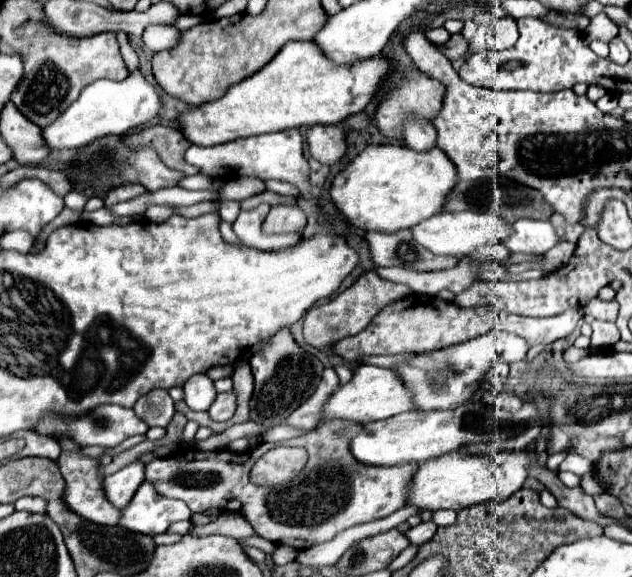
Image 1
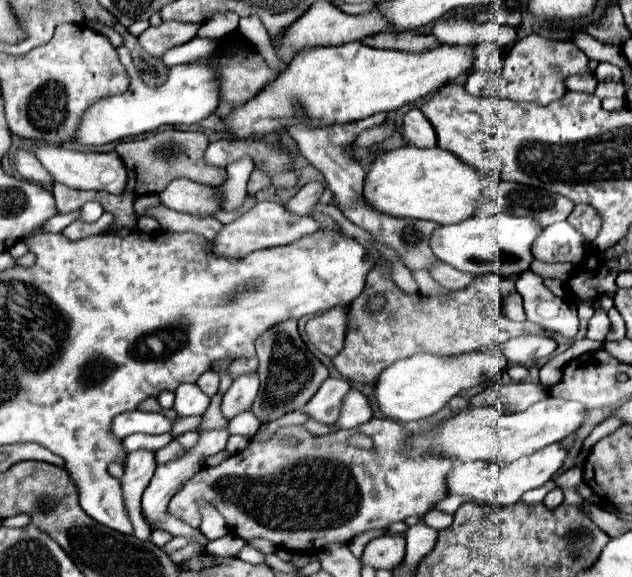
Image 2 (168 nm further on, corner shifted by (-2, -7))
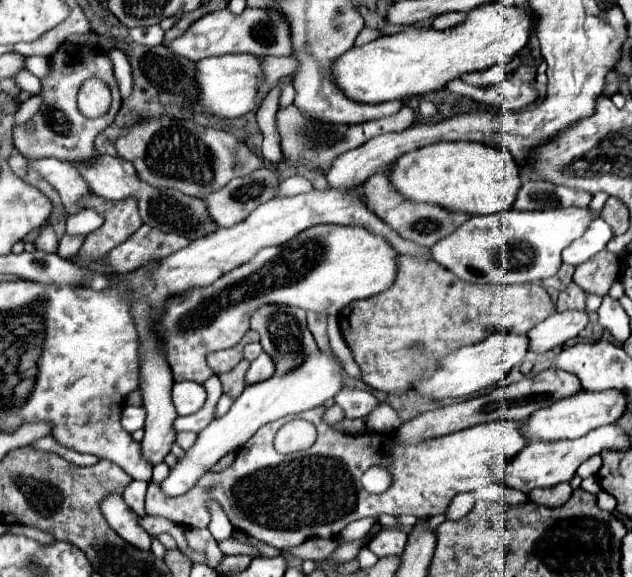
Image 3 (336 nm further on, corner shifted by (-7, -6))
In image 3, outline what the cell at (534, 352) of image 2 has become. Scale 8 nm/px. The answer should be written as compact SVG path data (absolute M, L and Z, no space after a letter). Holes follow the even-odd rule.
M587 311L553 313L551 317L545 319L545 323L539 323L535 329L529 331L529 349L539 353L551 351L563 345L567 339L577 337L587 323L589 323Z

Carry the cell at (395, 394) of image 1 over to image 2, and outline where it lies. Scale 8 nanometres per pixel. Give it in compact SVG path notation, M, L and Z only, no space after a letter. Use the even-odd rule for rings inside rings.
M480 350L464 356L432 356L416 354L388 366L374 384L374 396L380 412L396 422L412 422L436 414L452 396L472 388L484 380L500 376L506 368L506 358L496 350Z

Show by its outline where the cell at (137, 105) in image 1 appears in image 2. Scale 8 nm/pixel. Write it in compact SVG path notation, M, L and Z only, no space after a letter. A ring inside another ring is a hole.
M120 46L118 54L120 54L120 62L130 74L128 90L118 96L106 96L106 98L96 100L96 104L92 104L84 112L70 142L82 144L82 146L102 146L102 144L118 142L130 136L152 132L166 124L192 126L204 120L206 116L214 114L218 106L218 82L216 82L216 70L212 66L206 66L206 64L174 66L170 70L170 78L166 80L166 84L158 88L150 88L144 84L144 80L140 80L140 72L136 72L128 48Z

